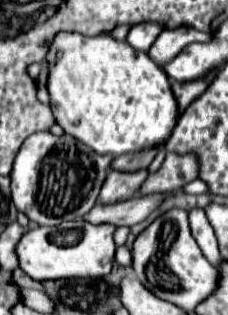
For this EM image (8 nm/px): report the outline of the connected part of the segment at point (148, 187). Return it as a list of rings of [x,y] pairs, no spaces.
[[[168,153],[162,167],[156,173],[150,173],[148,179],[142,183],[140,193],[168,193],[172,189],[184,187],[188,181],[196,179],[198,171],[196,155],[174,155]]]

